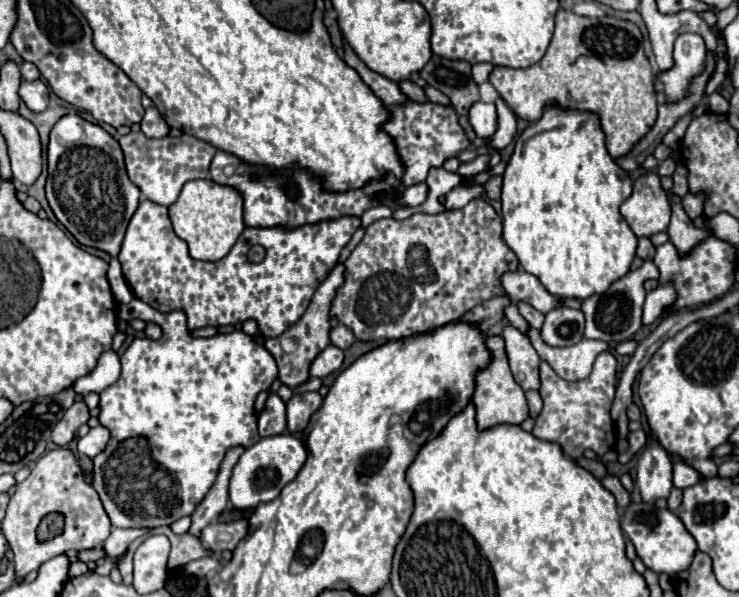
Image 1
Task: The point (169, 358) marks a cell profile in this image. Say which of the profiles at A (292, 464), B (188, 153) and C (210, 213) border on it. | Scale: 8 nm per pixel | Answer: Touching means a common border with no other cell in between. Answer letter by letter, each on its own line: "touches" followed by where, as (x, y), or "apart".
A: touches (253, 443)
B: apart
C: apart

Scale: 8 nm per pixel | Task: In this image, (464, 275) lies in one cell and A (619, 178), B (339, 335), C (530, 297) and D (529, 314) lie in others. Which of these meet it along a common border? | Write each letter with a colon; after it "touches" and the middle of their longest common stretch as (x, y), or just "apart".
A: touches (508, 245)
B: touches (348, 329)
C: touches (500, 280)
D: apart

